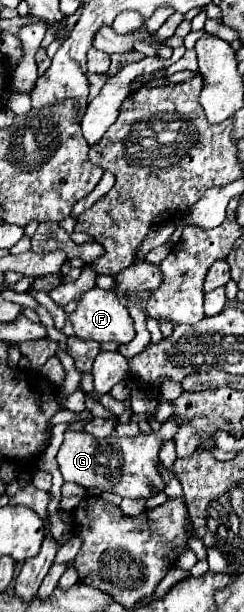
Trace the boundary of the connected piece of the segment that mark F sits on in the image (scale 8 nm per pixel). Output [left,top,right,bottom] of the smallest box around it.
[71,289,135,343]

